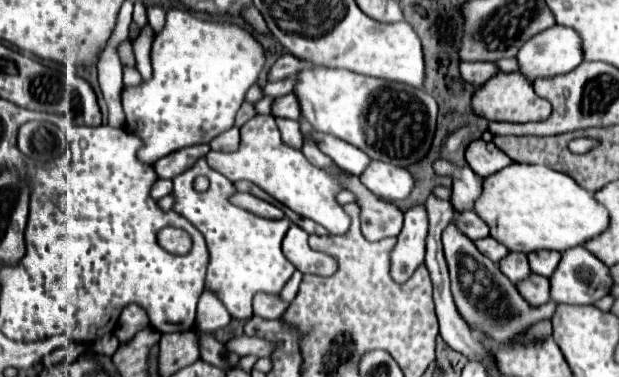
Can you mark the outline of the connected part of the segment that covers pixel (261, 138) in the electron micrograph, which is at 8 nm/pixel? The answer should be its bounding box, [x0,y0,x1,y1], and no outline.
[206,116,350,234]

